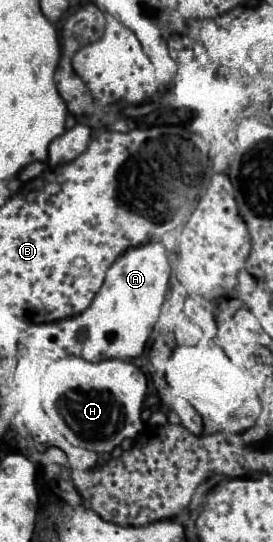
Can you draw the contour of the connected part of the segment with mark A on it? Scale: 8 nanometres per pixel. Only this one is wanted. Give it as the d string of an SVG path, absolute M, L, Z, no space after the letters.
M162 243L130 247L106 271L106 279L92 305L80 315L48 323L46 335L54 335L52 343L56 343L58 353L64 349L66 353L78 355L86 361L100 361L104 357L134 359L144 351L150 331L158 321L168 283L170 265Z

